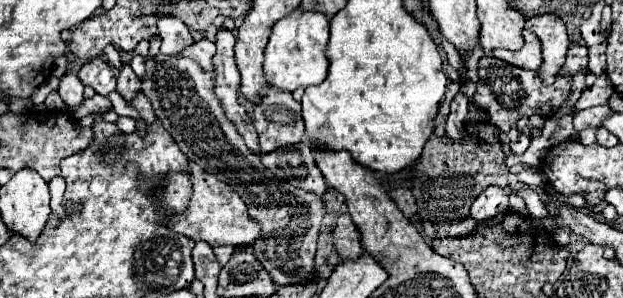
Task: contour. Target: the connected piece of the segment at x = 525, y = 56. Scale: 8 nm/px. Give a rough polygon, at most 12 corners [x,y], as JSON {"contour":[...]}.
{"contour":[[524,30],[524,46],[518,52],[492,50],[512,66],[538,70],[542,64],[540,42]]}

